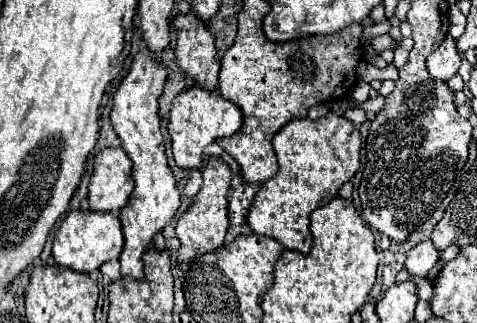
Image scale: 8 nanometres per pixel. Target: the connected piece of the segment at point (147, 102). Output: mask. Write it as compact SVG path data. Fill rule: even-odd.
M138 50L132 60L130 72L122 80L114 96L114 108L110 114L112 126L122 140L122 148L128 158L134 162L132 180L134 190L128 198L128 204L120 210L118 218L124 230L124 250L120 254L122 276L132 276L136 280L144 278L142 272L142 254L150 248L154 234L158 234L164 226L170 224L178 206L180 206L180 192L176 188L176 180L172 170L168 168L166 152L164 152L164 138L160 132L160 118L158 118L158 98L164 90L168 78L168 68L148 50Z

